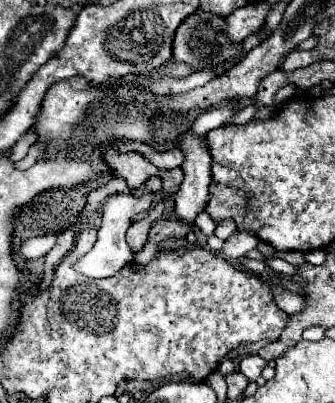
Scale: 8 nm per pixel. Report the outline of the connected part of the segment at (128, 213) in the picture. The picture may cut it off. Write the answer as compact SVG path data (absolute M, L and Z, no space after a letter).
M121 193L121 195L113 195L107 199L105 207L103 207L103 221L101 227L97 231L97 243L95 247L77 261L77 269L81 269L83 275L87 277L113 277L117 271L121 271L127 263L131 263L133 259L133 251L129 249L127 241L125 241L125 231L131 225L131 217L135 217L141 211L147 211L151 207L151 199L153 193L145 193L143 197L133 197L131 193Z

